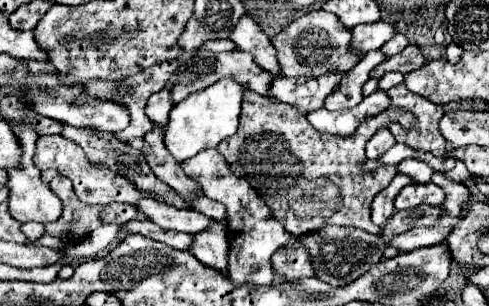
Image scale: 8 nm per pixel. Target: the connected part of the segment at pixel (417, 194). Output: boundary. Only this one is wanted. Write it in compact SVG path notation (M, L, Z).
M410 184L400 190L396 196L396 210L406 210L406 208L416 208L420 204L430 204L430 206L440 206L444 202L444 190L438 188L436 184Z

